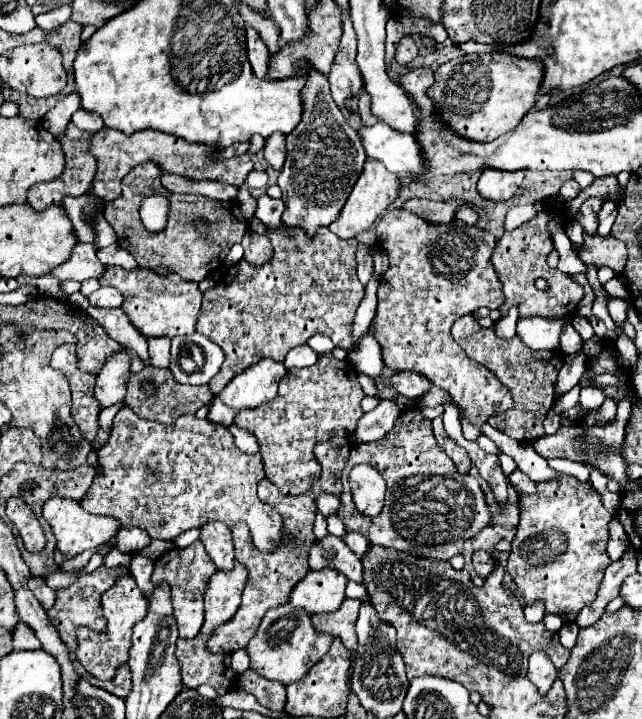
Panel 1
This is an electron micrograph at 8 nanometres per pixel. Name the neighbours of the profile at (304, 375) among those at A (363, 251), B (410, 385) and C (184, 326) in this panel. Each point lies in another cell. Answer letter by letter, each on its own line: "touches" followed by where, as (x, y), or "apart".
A: apart
B: apart
C: apart

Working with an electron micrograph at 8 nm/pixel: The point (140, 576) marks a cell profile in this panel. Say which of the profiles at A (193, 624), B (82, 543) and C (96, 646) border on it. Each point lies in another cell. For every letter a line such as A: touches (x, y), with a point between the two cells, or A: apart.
A: touches (151, 574)
B: apart
C: touches (137, 585)

